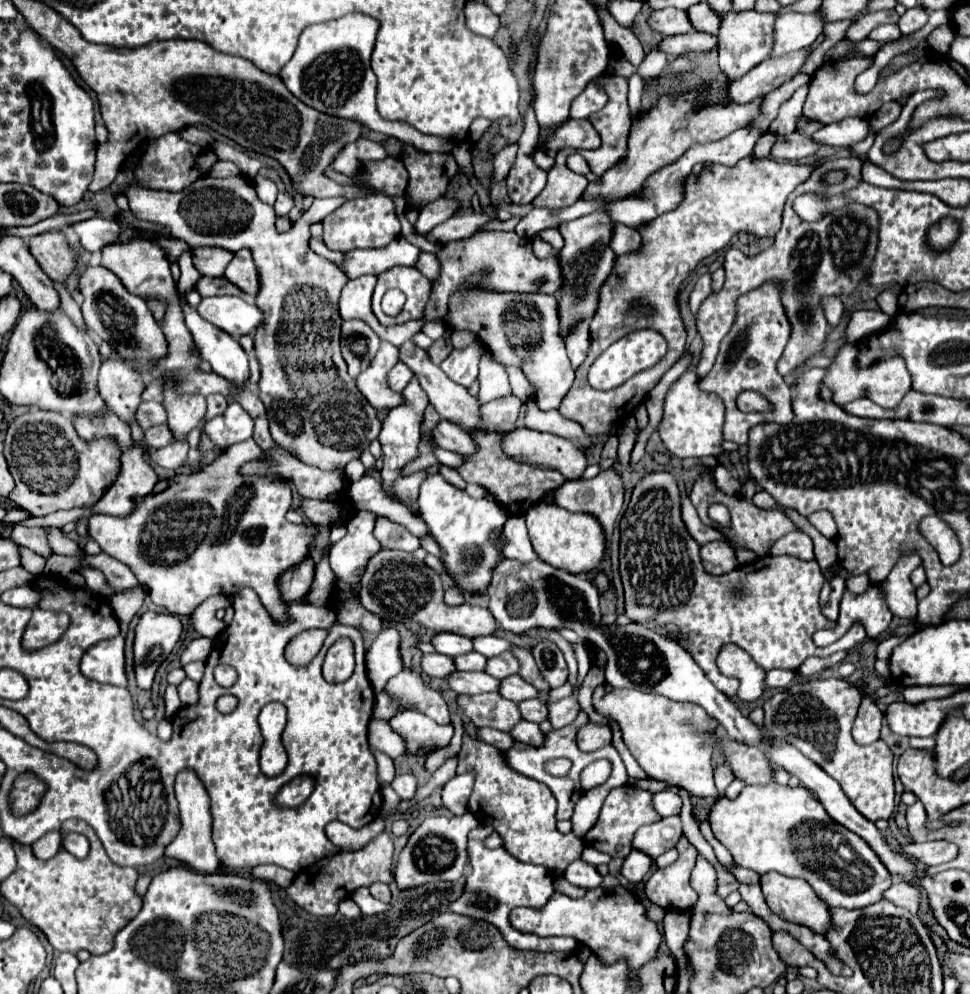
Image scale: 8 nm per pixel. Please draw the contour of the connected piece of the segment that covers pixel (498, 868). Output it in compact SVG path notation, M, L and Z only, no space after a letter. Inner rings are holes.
M478 826L476 830L470 832L468 836L468 858L470 858L470 868L466 872L466 886L464 892L458 900L450 904L450 910L462 916L486 920L494 924L500 932L502 938L516 950L536 950L536 952L572 952L576 950L578 942L572 938L540 938L534 934L522 934L512 924L508 922L508 914L512 908L518 906L544 906L548 898L554 894L554 874L544 868L544 866L534 866L534 864L520 864L514 856L504 852L504 848L488 850L484 848L484 838L492 832L488 826Z

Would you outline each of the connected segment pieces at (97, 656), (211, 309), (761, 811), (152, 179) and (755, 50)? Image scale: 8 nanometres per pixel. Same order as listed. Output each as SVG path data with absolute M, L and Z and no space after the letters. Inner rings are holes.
M112 636L90 646L82 656L82 674L96 682L126 686L124 674L124 636Z
M236 296L202 298L196 310L204 320L234 338L252 334L252 330L256 330L264 322L264 314L254 302Z
M776 782L762 786L744 786L744 790L736 800L722 798L718 804L712 806L710 824L716 840L730 850L730 854L740 866L750 868L760 876L774 870L784 876L802 878L812 886L816 896L826 902L828 908L846 908L846 910L866 908L874 902L880 902L882 892L892 884L892 876L886 870L886 866L880 862L878 854L860 836L836 824L826 814L822 804L812 796L812 792L808 792L802 786L788 788Z
M170 132L170 134L164 134L148 144L148 148L142 156L142 164L138 166L134 176L136 176L138 184L144 188L178 192L178 190L186 188L188 184L192 184L196 178L204 176L214 162L216 162L216 154L211 149L192 146L180 134ZM198 158L202 158L202 160L198 160Z
M756 10L746 12L728 12L722 16L718 30L718 54L720 54L720 70L726 78L726 84L744 76L748 70L760 64L760 60L768 58L772 48L772 26L776 14L762 14Z

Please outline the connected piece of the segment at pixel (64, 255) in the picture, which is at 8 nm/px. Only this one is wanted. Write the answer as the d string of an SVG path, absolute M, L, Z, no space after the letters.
M44 232L32 236L30 254L54 282L62 282L76 264L76 256L72 256L70 244L62 232Z

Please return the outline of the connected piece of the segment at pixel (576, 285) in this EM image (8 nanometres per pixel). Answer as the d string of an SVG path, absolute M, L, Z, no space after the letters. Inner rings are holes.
M598 210L578 220L562 222L558 226L566 242L564 248L558 252L564 272L564 288L556 292L556 296L560 296L560 322L564 326L564 336L568 334L568 328L576 324L576 320L592 318L596 312L598 290L608 278L608 272L612 270L616 259L616 254L608 248L608 240L612 237L612 224L610 216L606 216L604 210Z

